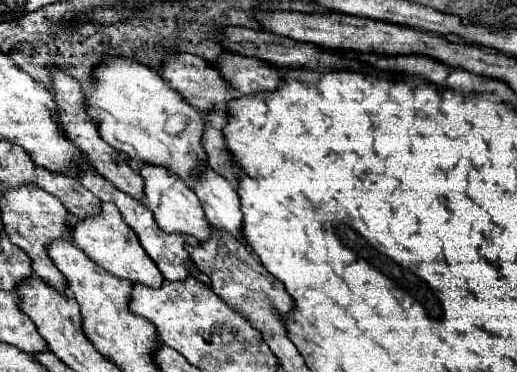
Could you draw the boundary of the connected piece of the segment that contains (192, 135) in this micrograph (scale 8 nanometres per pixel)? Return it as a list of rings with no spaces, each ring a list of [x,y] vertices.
[[[109,57],[93,71],[93,77],[95,83],[85,93],[85,101],[89,115],[99,121],[101,137],[125,157],[161,165],[195,189],[197,177],[193,177],[193,171],[207,165],[205,149],[201,149],[205,131],[203,113],[189,107],[155,71],[131,61],[131,57]]]

